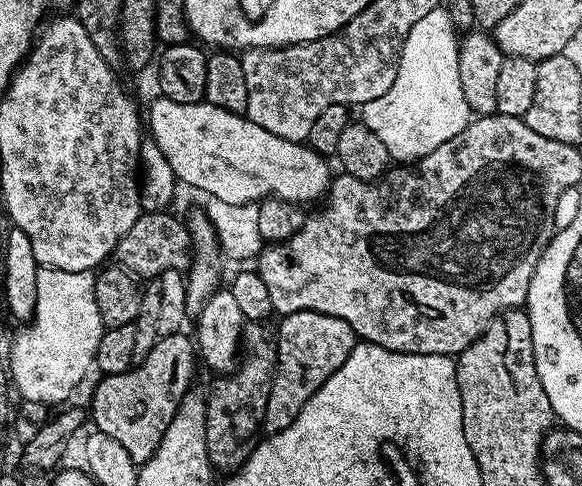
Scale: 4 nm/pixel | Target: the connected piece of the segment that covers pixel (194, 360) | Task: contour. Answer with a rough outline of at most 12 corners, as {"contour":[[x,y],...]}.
{"contour":[[161,336],[93,390],[95,431],[137,466],[193,387],[189,337]]}

